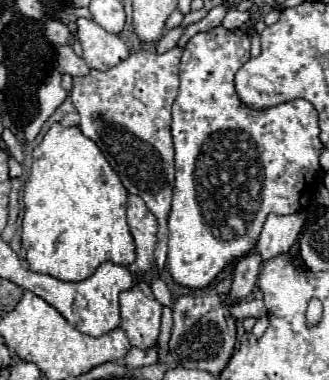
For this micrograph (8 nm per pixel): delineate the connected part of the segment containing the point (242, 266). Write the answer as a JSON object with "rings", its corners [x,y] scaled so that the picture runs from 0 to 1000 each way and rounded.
{"rings":[[[781,661],[751,666],[745,676],[733,676],[714,692],[714,718],[708,718],[708,755],[696,766],[696,787],[702,792],[733,792],[745,787],[775,745],[781,745],[781,724],[787,724],[787,703],[793,703],[793,671]]]}

